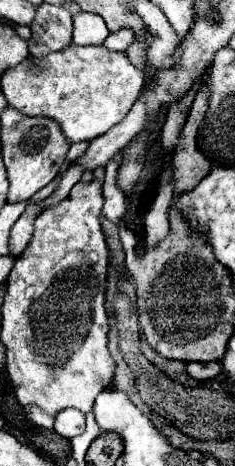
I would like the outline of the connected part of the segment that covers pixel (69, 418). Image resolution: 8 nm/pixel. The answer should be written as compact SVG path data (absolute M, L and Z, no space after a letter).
M72 408L58 412L56 422L54 422L54 430L64 438L78 436L80 432L84 432L84 414L78 410L72 410Z

